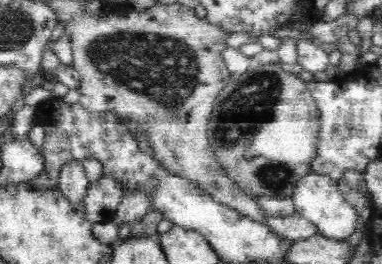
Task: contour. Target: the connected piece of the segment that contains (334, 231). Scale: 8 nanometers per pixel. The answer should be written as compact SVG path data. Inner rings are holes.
M311 170L308 176L302 178L290 198L294 201L295 213L306 218L315 226L319 235L329 240L346 241L355 232L359 223L356 209L346 202L334 180L326 175L316 174Z

